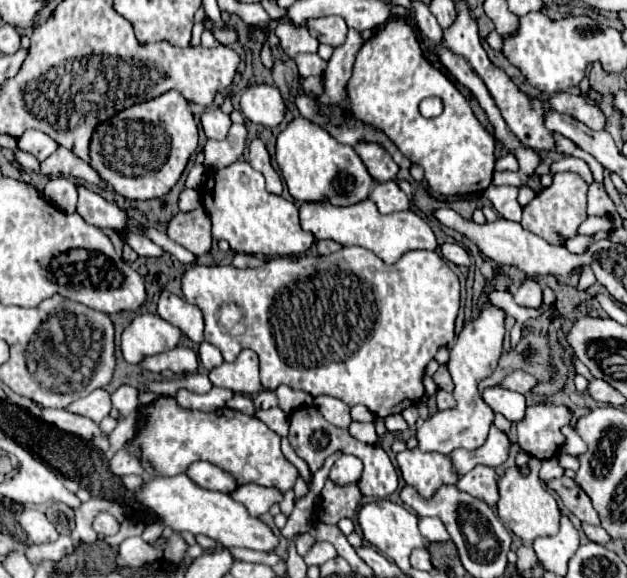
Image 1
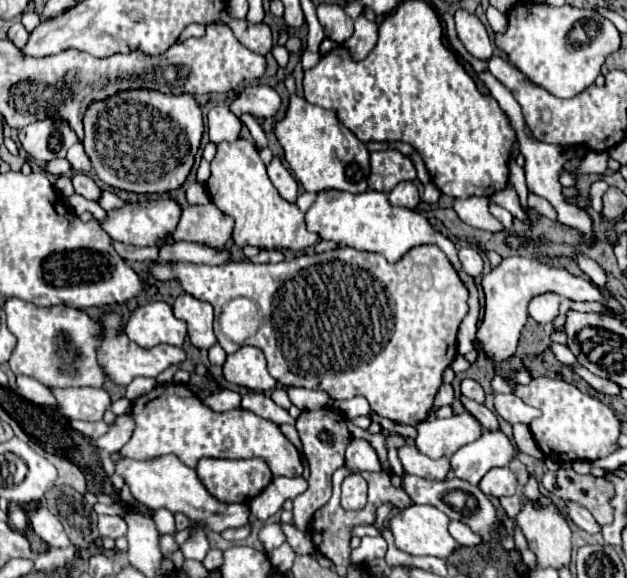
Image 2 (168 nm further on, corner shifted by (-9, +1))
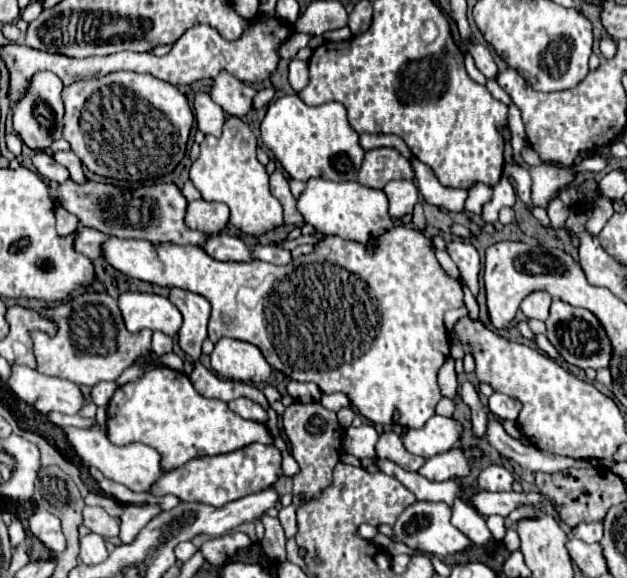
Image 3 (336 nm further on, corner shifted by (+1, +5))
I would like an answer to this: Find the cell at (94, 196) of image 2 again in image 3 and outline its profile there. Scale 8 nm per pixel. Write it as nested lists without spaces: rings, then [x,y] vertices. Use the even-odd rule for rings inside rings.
[[[44,150],[34,152],[32,164],[34,164],[36,170],[38,170],[44,178],[48,178],[48,180],[64,182],[64,180],[70,178],[70,176],[68,176],[68,170],[64,170],[64,166],[60,166],[60,164],[58,164],[48,152],[44,152]]]

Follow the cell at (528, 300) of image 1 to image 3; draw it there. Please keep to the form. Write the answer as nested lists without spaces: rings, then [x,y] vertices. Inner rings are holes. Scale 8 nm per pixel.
[[[532,292],[522,300],[520,310],[524,312],[526,318],[536,318],[536,320],[546,320],[548,318],[548,310],[550,310],[550,294],[548,292]]]

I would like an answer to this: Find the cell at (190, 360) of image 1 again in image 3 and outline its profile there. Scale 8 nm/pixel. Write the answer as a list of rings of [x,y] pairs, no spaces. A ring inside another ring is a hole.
[[[82,292],[70,302],[44,308],[42,318],[58,324],[58,332],[54,336],[48,336],[46,332],[32,332],[36,370],[46,376],[58,376],[74,384],[94,386],[102,380],[116,380],[138,356],[150,350],[152,332],[128,332],[116,300],[106,292]]]

